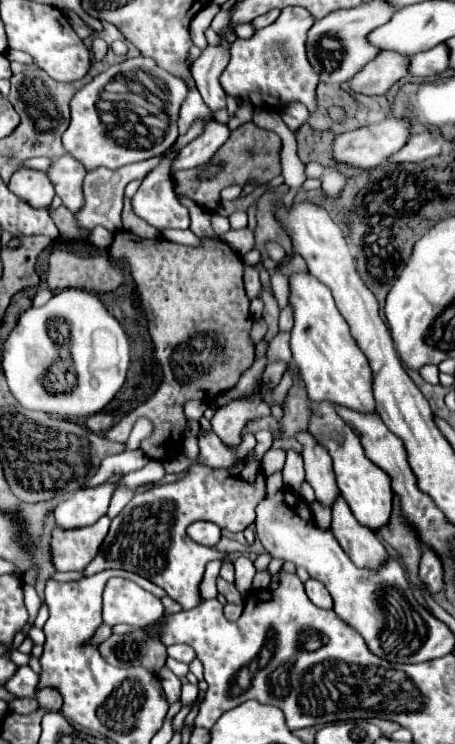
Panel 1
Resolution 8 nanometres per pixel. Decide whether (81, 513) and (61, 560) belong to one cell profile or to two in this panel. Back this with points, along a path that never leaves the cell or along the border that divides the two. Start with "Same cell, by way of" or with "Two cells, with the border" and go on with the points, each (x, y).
Two cells, with the border (56, 524), (64, 529), (79, 529), (80, 527), (93, 525), (104, 515), (107, 515)

